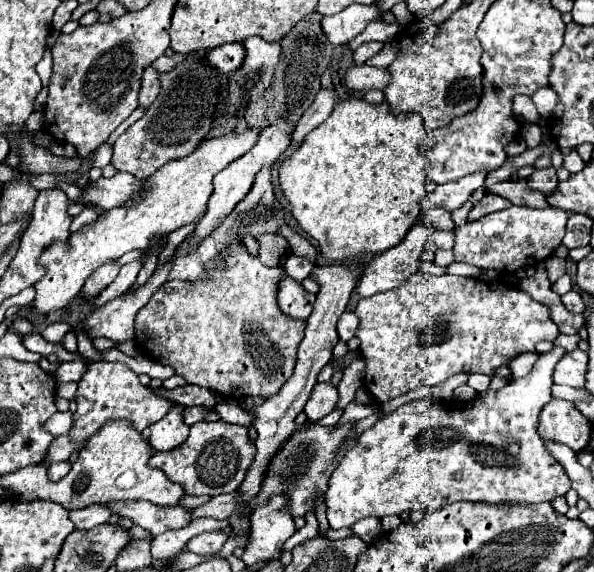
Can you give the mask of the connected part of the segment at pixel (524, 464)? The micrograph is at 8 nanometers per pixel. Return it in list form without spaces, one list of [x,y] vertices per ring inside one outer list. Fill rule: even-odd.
[[[554,346],[550,352],[544,352],[544,354],[540,354],[538,356],[538,360],[536,360],[536,364],[534,364],[534,368],[532,368],[532,372],[528,374],[528,376],[524,376],[524,378],[514,378],[514,380],[510,380],[504,388],[500,388],[500,390],[486,390],[486,392],[482,392],[482,394],[478,394],[476,398],[472,398],[470,402],[460,402],[460,400],[448,400],[448,402],[430,402],[430,400],[422,400],[422,398],[418,398],[418,400],[412,400],[412,402],[406,402],[406,404],[402,404],[402,406],[398,406],[392,414],[388,414],[388,416],[384,416],[384,418],[380,418],[370,430],[366,430],[358,440],[358,444],[356,446],[352,446],[348,452],[346,452],[346,456],[340,460],[340,464],[338,464],[338,468],[334,468],[334,472],[332,472],[332,476],[330,476],[330,482],[328,482],[328,490],[326,490],[326,506],[328,506],[328,510],[326,510],[326,516],[328,516],[328,522],[330,522],[330,528],[334,528],[334,530],[338,530],[338,528],[350,528],[354,522],[358,522],[360,518],[368,518],[368,516],[376,516],[376,518],[384,518],[384,516],[390,516],[390,514],[394,514],[394,516],[400,516],[402,512],[412,512],[412,510],[422,510],[422,512],[432,512],[432,510],[438,510],[438,508],[442,508],[444,504],[452,504],[452,502],[458,502],[458,500],[468,500],[468,502],[488,502],[488,504],[500,504],[500,502],[552,502],[554,498],[558,498],[558,496],[566,496],[566,492],[570,490],[570,480],[568,480],[568,476],[566,476],[566,472],[564,472],[564,468],[560,468],[560,464],[558,464],[558,460],[554,460],[552,456],[550,456],[550,452],[544,448],[544,442],[538,438],[538,434],[536,434],[536,426],[538,426],[538,414],[540,414],[540,410],[544,408],[544,404],[548,404],[550,400],[552,400],[552,394],[550,394],[550,388],[552,388],[552,372],[554,372],[554,366],[556,366],[556,362],[562,358],[566,354],[566,350],[564,348],[560,348],[560,346]],[[444,432],[460,432],[460,436],[458,436],[458,440],[452,440],[452,442],[448,442],[448,444],[444,444]]]

